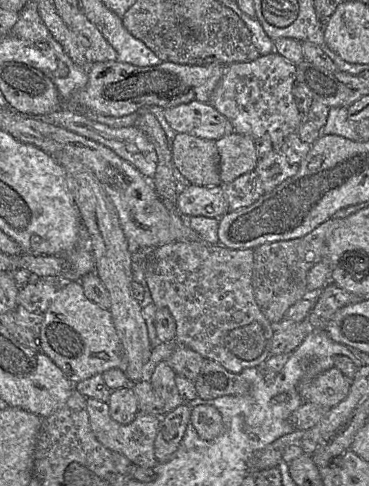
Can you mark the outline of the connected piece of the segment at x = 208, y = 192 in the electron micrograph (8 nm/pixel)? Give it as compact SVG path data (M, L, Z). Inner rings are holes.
M221 185L182 187L175 199L175 208L183 217L203 216L220 219L229 211Z

